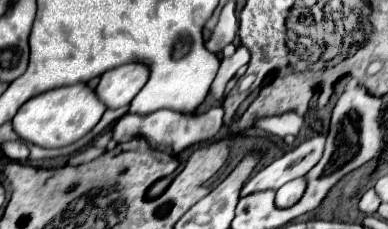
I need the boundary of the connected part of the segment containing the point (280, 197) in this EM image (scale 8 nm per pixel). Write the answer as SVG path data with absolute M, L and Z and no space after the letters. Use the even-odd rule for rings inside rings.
M294 179L294 181L288 181L284 187L280 187L276 191L276 207L284 209L284 207L292 207L304 193L306 189L306 181L304 179Z

